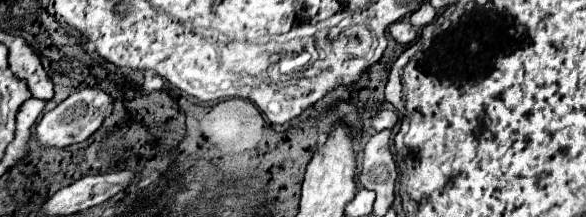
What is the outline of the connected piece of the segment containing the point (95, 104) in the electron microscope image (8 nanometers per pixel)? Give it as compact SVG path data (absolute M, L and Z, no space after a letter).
M87 87L83 91L77 91L71 97L67 97L63 103L59 103L53 111L49 111L41 117L41 121L35 129L35 139L43 147L67 147L67 145L85 141L113 113L113 101L115 99L107 91L101 91L101 89Z

